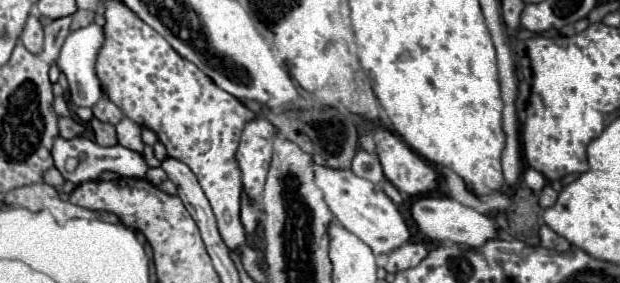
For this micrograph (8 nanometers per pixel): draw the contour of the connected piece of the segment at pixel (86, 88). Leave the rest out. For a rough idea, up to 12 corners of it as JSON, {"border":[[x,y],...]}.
{"border":[[103,28],[71,32],[57,66],[69,80],[75,106],[103,96],[95,74]]}

